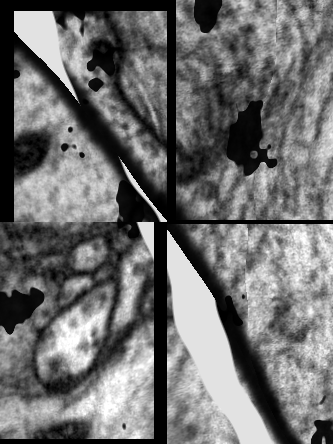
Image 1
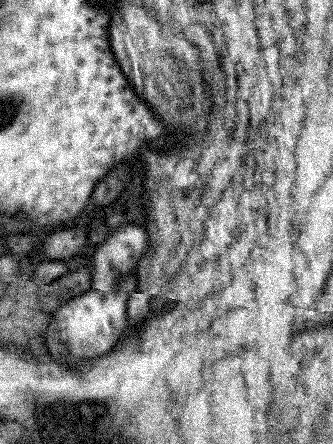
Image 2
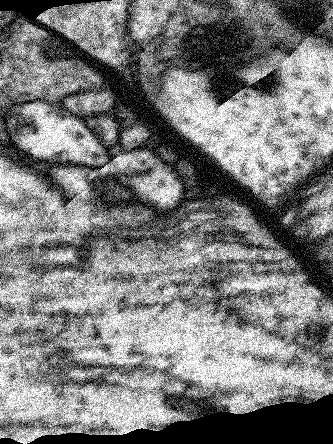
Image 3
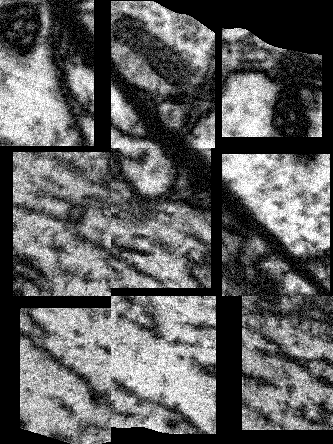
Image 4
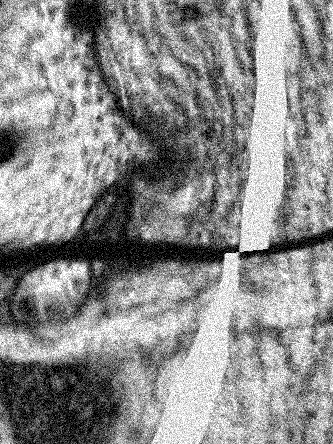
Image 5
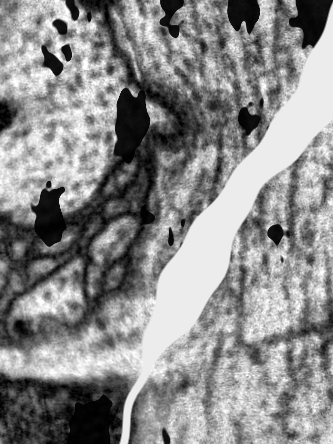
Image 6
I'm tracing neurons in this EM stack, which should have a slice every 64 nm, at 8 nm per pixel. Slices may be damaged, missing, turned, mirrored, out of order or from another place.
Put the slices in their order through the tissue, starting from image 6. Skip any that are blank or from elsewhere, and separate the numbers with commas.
6, 5, 2, 1, 4, 3

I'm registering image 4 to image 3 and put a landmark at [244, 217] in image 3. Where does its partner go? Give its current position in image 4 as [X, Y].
[204, 245]

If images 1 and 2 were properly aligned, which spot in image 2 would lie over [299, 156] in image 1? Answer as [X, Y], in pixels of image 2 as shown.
[282, 184]

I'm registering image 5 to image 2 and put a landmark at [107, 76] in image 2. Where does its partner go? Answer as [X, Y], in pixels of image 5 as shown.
[97, 98]

